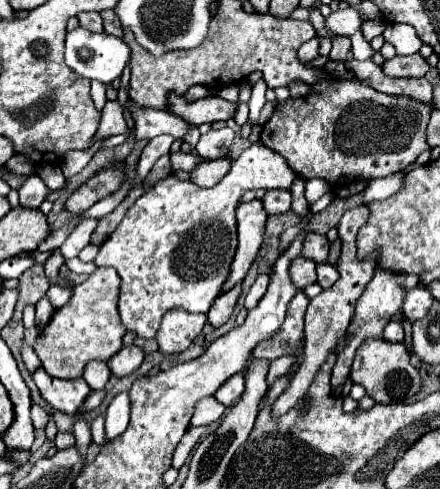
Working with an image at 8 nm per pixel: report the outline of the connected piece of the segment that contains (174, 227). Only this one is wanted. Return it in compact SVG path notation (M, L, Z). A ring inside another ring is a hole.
M255 142L239 156L239 160L233 162L227 176L213 188L199 188L193 182L167 176L159 180L153 188L149 188L141 198L137 198L133 206L127 210L121 224L101 244L99 254L95 256L97 266L115 268L121 278L117 308L127 332L133 332L139 338L151 340L155 338L165 312L173 308L181 308L187 312L207 312L213 300L219 296L223 282L229 276L229 268L237 248L235 208L239 206L243 192L257 189L267 191L275 188L289 190L295 176L297 174L289 168L283 156Z

